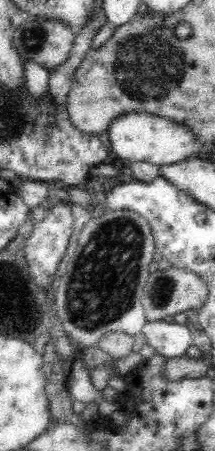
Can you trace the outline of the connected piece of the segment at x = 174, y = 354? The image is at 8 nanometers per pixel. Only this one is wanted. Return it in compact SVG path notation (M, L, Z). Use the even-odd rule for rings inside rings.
M165 320L146 322L142 333L148 339L148 345L167 360L187 355L192 344L192 330L186 324L167 323Z

